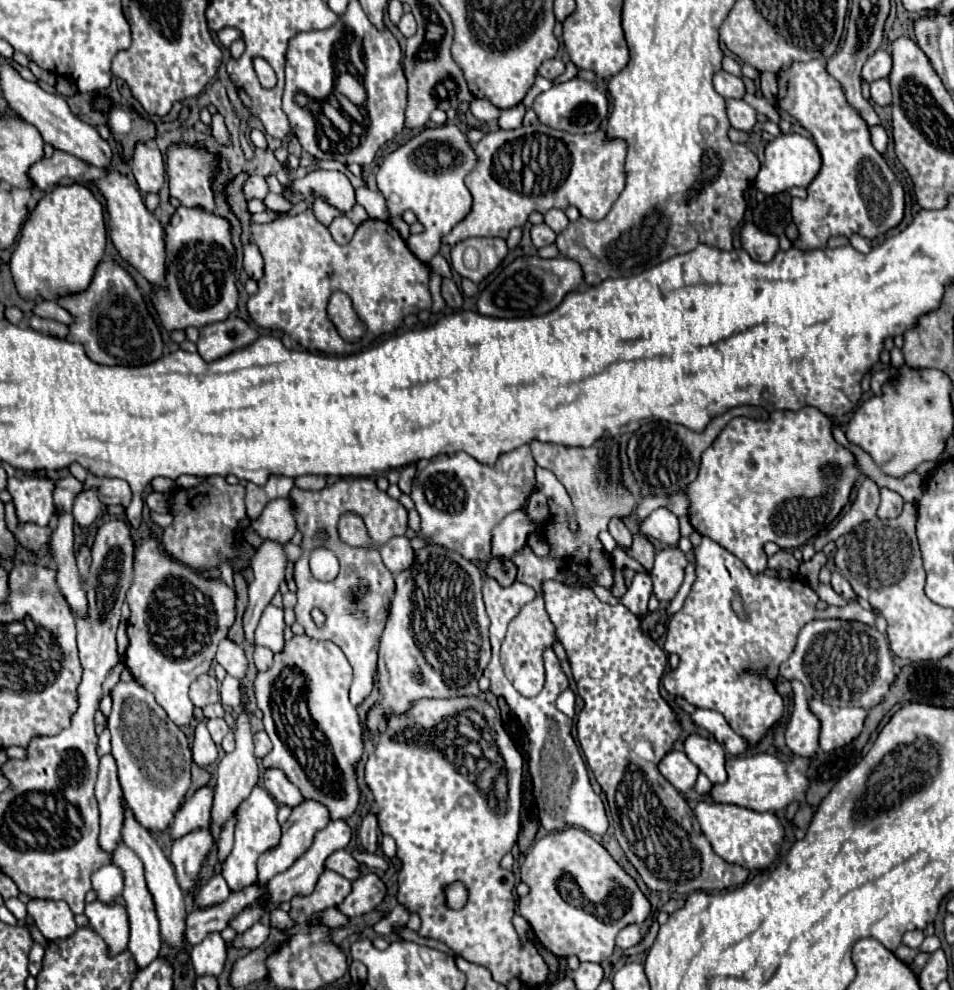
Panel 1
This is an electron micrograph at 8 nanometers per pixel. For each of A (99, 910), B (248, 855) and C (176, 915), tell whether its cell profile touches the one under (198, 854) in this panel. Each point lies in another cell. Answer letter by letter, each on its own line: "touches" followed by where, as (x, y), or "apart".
A: apart
B: apart
C: touches (176, 878)

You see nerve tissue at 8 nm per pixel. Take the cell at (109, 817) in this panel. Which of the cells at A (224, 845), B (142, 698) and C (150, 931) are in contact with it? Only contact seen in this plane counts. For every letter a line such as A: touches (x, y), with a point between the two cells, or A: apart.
A: apart
B: touches (117, 775)
C: touches (116, 845)

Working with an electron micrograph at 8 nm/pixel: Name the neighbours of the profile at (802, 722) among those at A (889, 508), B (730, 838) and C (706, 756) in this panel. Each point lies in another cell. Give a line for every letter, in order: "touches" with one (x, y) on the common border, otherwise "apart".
A: apart
B: apart
C: apart

